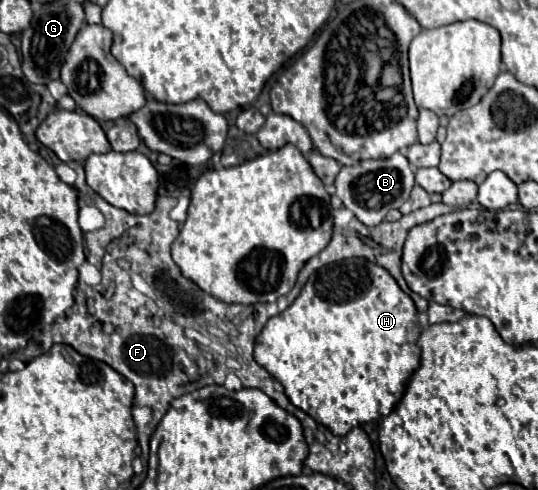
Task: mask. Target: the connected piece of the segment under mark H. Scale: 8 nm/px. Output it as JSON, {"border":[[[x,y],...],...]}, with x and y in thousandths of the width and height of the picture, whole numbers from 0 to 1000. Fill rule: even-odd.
{"border":[[[651,527],[651,531],[636,531],[636,535],[625,535],[617,543],[606,543],[591,555],[584,555],[569,584],[561,588],[558,604],[528,633],[520,637],[517,645],[502,649],[498,661],[491,665],[491,673],[476,686],[476,702],[472,702],[472,735],[494,751],[524,788],[528,788],[528,800],[532,808],[539,812],[539,820],[565,837],[572,849],[587,853],[587,861],[602,865],[606,873],[617,878],[617,886],[625,890],[639,890],[647,886],[647,878],[677,865],[677,861],[688,861],[688,857],[699,857],[699,853],[714,853],[721,849],[736,824],[743,820],[743,812],[751,808],[751,796],[755,796],[755,784],[758,784],[758,771],[766,767],[766,759],[781,747],[781,731],[777,731],[777,706],[773,706],[773,694],[781,686],[781,661],[777,661],[777,633],[766,616],[766,608],[743,592],[743,584],[736,580],[736,571],[729,567],[729,559],[721,551],[714,551],[710,543],[695,539],[695,535],[684,535],[677,527]]]}

